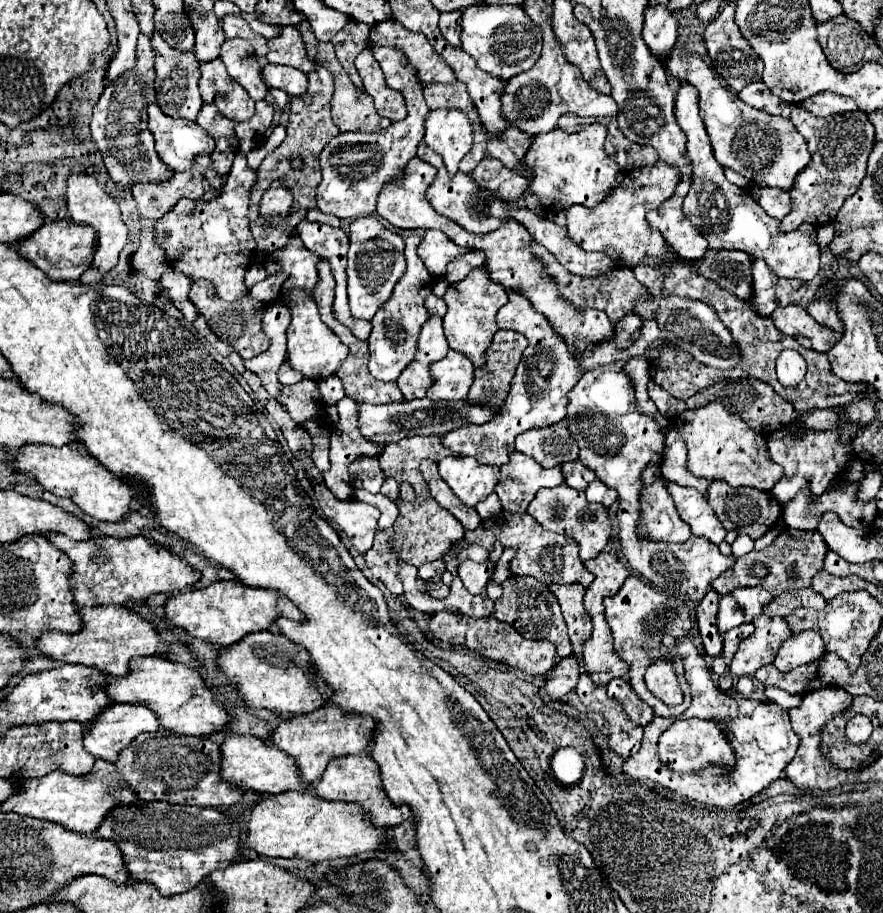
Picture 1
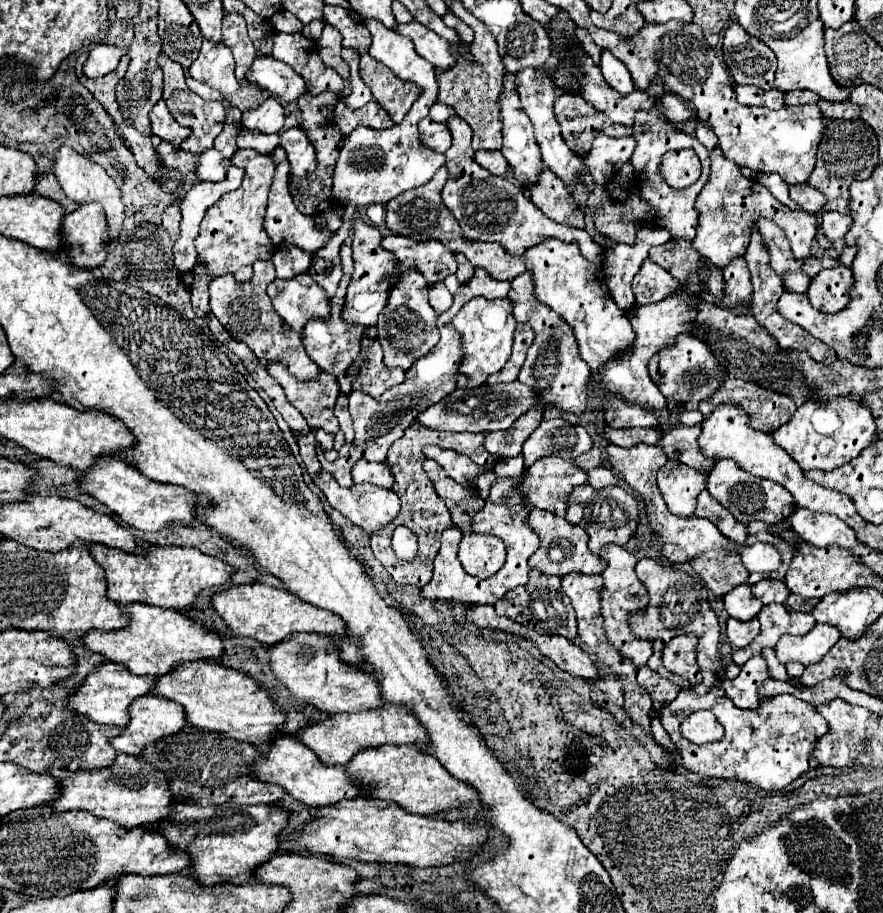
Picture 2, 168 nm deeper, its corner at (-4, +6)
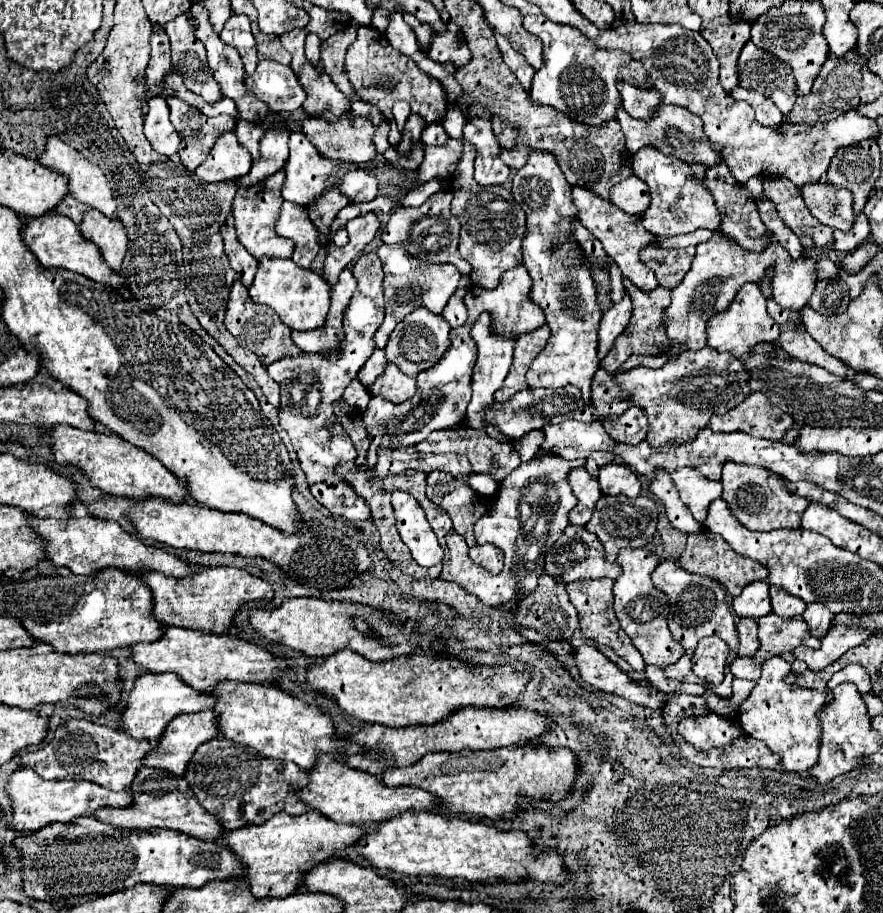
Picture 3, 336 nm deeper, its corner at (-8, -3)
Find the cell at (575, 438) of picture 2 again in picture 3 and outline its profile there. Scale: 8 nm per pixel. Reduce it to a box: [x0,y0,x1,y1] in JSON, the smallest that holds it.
[442,452,584,606]

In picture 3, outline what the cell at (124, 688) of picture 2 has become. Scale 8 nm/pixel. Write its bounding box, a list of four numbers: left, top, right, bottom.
[122,674,214,740]

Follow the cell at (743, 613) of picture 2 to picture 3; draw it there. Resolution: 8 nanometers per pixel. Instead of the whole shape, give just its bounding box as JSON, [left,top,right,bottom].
[732,582,772,620]

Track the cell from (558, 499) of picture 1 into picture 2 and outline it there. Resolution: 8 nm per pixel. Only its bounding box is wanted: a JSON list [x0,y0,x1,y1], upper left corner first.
[566,485,640,553]

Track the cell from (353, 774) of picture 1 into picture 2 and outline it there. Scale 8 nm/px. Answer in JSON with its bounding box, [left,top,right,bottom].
[346,745,478,815]

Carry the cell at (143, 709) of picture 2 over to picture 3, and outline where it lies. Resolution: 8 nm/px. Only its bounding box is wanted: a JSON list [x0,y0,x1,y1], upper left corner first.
[142,710,218,776]

